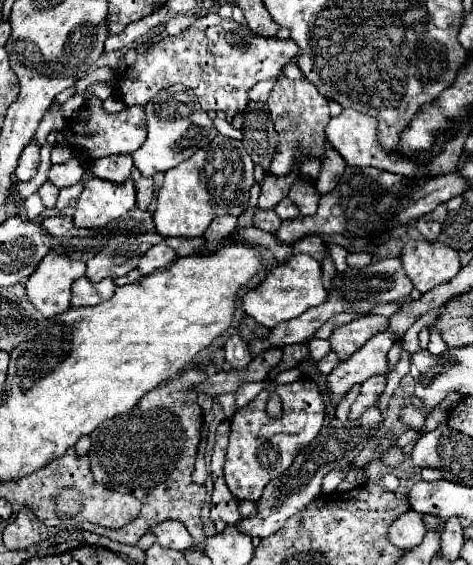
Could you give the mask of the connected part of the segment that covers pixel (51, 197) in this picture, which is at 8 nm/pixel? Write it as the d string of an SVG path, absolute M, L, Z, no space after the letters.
M45 182L45 184L41 186L41 190L39 190L39 196L43 198L43 204L45 204L47 208L53 208L55 202L57 202L57 196L59 196L59 188L53 188L53 184Z

